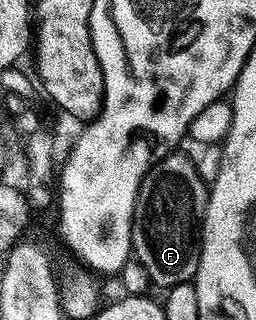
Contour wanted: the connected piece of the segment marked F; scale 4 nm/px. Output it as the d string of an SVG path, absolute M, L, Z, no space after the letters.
M173 151L163 157L144 177L138 191L132 220L132 253L135 260L145 268L153 286L171 287L191 282L198 271L200 262L200 226L204 223L204 212L208 206L209 186L200 178L196 165L181 151Z

